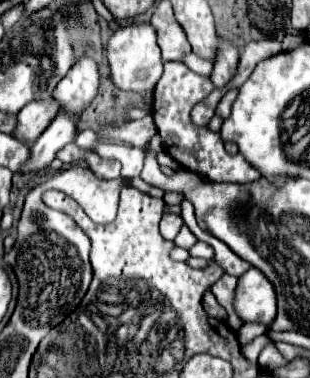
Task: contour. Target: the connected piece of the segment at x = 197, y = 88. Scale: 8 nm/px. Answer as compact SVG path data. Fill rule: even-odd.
M179 61L165 63L165 71L153 91L153 119L155 119L157 131L163 139L163 147L183 169L203 175L209 181L251 183L251 181L259 179L261 173L241 153L229 155L223 149L223 139L219 133L211 131L209 127L199 127L191 121L191 109L199 101L203 101L213 89L215 89L215 85L211 81L211 77L199 75Z

